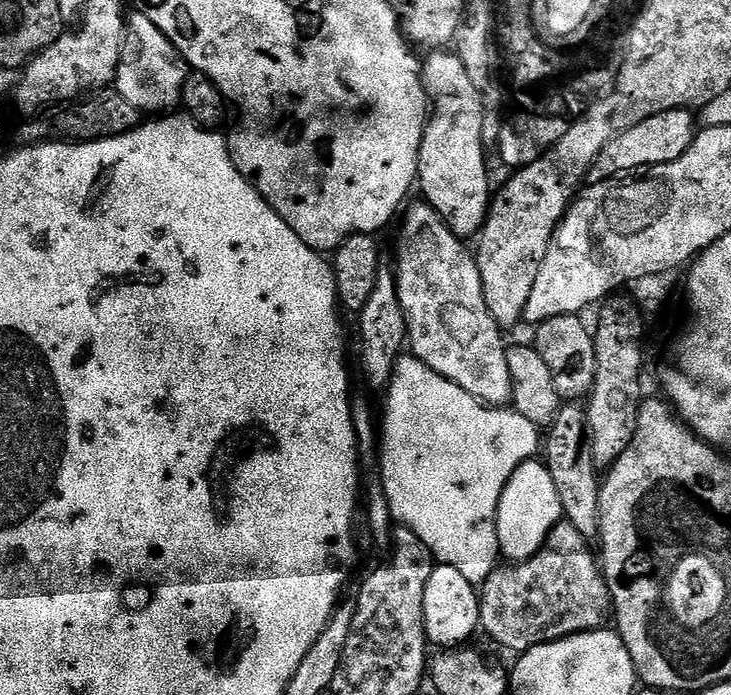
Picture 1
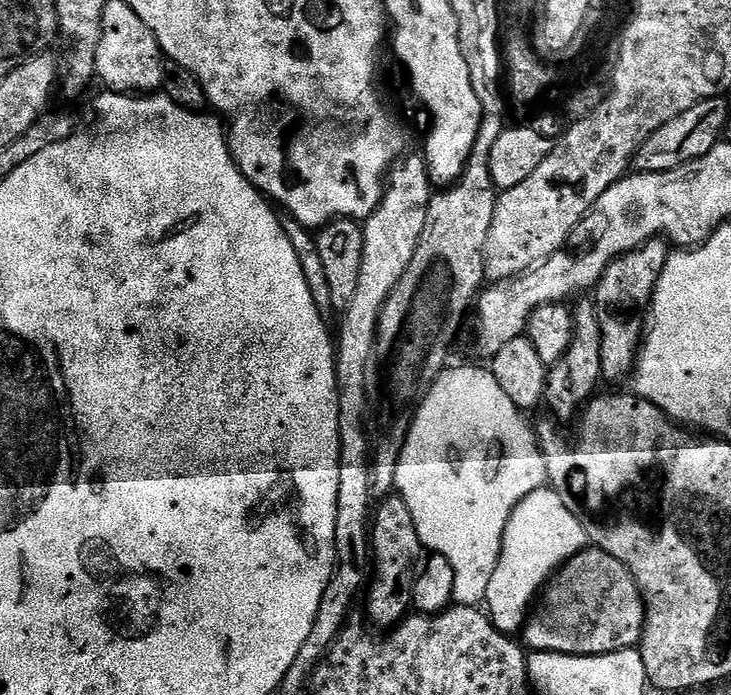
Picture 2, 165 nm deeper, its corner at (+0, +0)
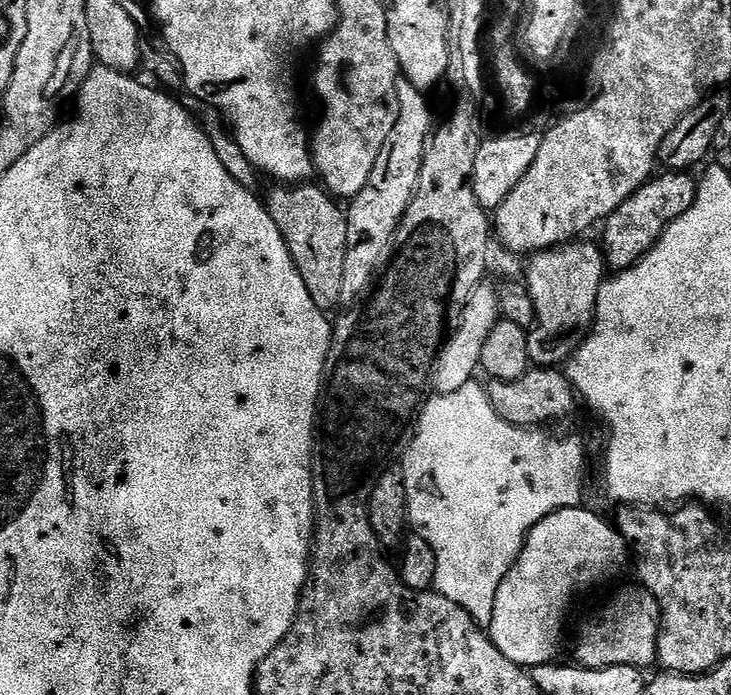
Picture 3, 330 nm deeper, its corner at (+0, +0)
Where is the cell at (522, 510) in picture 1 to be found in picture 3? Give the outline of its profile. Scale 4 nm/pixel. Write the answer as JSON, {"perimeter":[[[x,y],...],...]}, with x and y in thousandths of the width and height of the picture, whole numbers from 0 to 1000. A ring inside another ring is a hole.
{"perimeter":[[[795,728],[763,734],[722,764],[705,814],[681,843],[676,889],[665,899],[676,929],[698,953],[718,964],[756,954],[772,915],[772,885],[788,856],[814,840],[829,839],[837,823],[847,820],[848,810],[860,804],[862,790],[854,773],[833,750],[832,754],[804,728]]]}

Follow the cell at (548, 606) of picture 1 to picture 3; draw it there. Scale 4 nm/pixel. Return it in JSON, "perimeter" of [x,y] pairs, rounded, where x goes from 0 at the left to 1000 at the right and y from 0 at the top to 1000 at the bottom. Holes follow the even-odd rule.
{"perimeter":[[[880,843],[854,846],[843,852],[806,892],[793,898],[793,911],[788,915],[787,954],[796,961],[839,961],[862,958],[886,964],[899,954],[897,919],[903,911],[903,873]]]}

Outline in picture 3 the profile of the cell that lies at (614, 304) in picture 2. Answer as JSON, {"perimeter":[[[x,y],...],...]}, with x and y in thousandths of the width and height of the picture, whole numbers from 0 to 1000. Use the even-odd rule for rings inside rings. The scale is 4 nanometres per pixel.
{"perimeter":[[[908,245],[904,249],[904,253],[897,250],[888,256],[867,281],[851,291],[851,296],[845,296],[845,302],[840,302],[840,308],[825,318],[824,361],[833,387],[852,388],[871,380],[900,348],[900,342],[906,342],[911,329],[933,314],[944,296],[949,296],[953,255],[936,245]]]}

